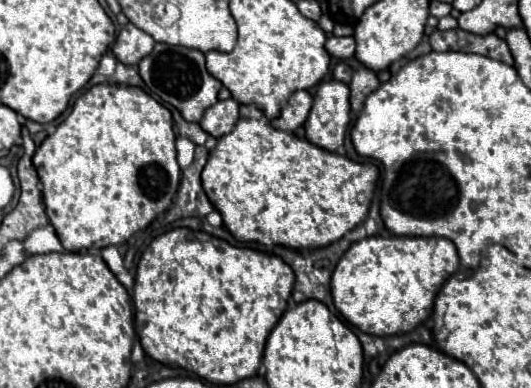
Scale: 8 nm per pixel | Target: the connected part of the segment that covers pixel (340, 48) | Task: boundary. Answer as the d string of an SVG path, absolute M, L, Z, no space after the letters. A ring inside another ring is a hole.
M332 35L332 37L328 37L324 47L336 59L350 59L354 55L356 43L354 43L354 37L334 37Z

